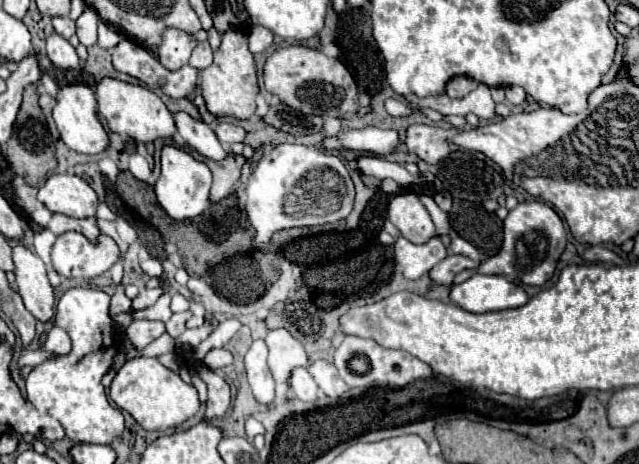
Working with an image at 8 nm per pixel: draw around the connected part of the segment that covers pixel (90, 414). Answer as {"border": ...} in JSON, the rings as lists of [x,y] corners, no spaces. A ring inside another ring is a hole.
{"border":[[[71,287],[63,293],[63,297],[57,303],[55,309],[55,317],[53,317],[53,325],[61,327],[69,333],[71,337],[71,351],[67,355],[51,355],[49,359],[45,359],[41,365],[33,367],[33,371],[27,377],[27,399],[43,413],[49,413],[51,417],[55,417],[63,429],[65,429],[65,437],[71,439],[73,443],[101,443],[101,445],[109,445],[113,439],[117,439],[123,429],[125,429],[125,419],[123,413],[115,407],[109,405],[107,395],[105,395],[105,387],[101,385],[103,375],[111,369],[115,357],[121,351],[121,335],[115,329],[115,323],[109,315],[109,303],[111,303],[111,295],[101,291],[101,289],[85,289],[85,287]]]}

